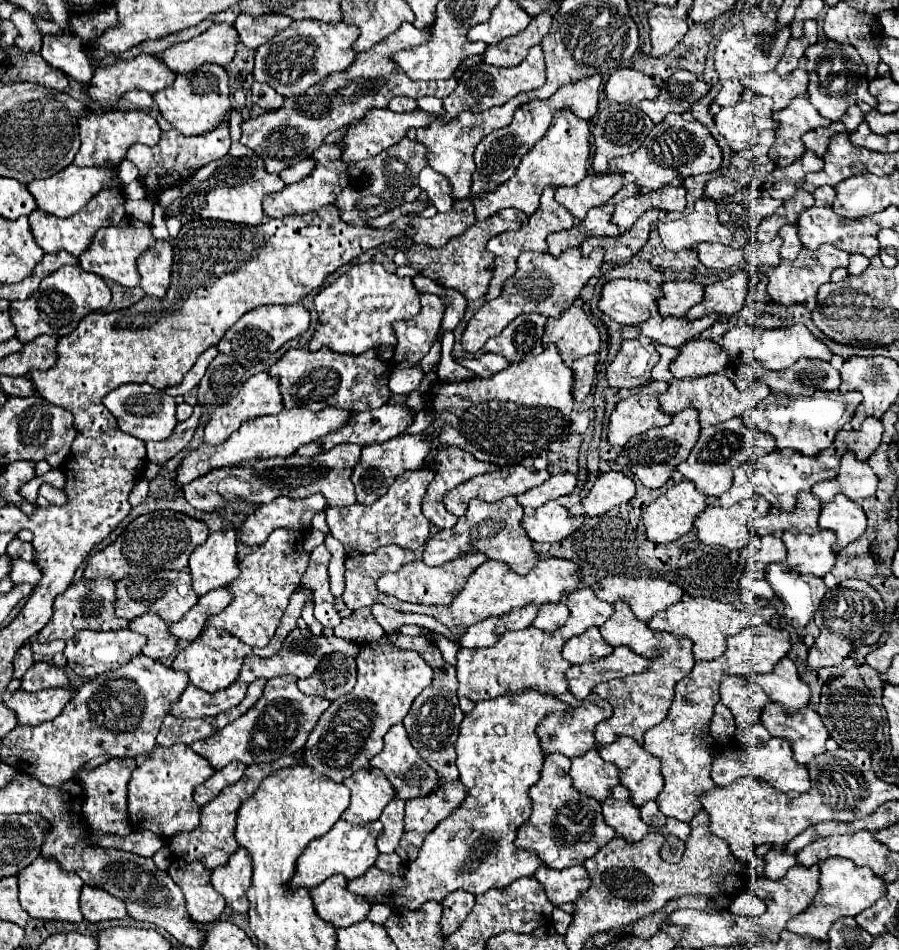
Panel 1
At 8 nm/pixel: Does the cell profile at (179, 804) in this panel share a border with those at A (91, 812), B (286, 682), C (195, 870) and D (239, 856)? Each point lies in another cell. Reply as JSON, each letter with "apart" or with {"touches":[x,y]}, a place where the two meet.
{"A":{"touches":[127,797]},"B":{"touches":[202,756]},"C":"apart","D":"apart"}

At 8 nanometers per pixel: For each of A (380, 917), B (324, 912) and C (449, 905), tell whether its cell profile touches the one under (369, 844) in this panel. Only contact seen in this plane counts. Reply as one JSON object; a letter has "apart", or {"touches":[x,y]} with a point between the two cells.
{"A":"apart","B":{"touches":[330,877]},"C":"apart"}

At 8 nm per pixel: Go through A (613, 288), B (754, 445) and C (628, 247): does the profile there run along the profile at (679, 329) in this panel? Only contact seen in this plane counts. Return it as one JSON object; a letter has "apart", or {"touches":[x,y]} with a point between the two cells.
{"A":{"touches":[646,319]},"B":"apart","C":"apart"}

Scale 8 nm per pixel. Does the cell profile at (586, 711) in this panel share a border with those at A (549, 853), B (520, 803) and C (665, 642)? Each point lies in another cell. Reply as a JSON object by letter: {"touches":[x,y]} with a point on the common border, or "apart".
{"A":{"touches":[559,753]},"B":{"touches":[539,722]},"C":{"touches":[604,719]}}

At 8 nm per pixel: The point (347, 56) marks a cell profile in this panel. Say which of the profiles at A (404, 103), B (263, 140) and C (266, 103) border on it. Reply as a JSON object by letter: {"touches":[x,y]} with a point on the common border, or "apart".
{"A":"apart","B":{"touches":[323,78]},"C":{"touches":[271,87]}}

